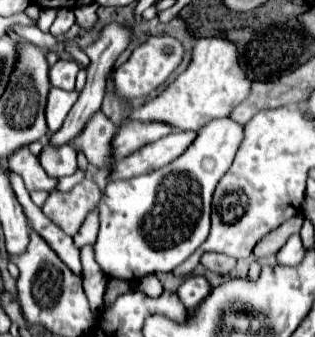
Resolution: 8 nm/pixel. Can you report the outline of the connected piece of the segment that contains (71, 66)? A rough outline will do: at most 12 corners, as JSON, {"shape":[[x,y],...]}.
{"shape":[[57,61],[49,77],[67,77],[67,91],[75,89],[77,63]]}

